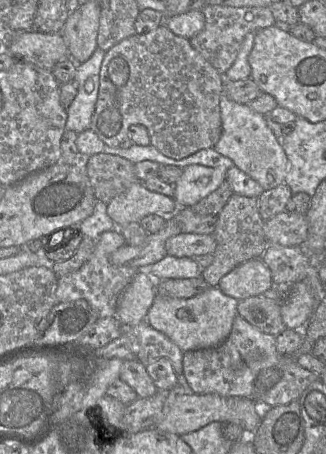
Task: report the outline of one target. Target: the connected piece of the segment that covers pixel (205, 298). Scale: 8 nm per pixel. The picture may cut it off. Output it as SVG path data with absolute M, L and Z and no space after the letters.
M211 286L201 294L187 299L157 294L144 321L166 335L182 352L211 348L220 345L229 336L233 321L238 315L238 302L218 287Z

